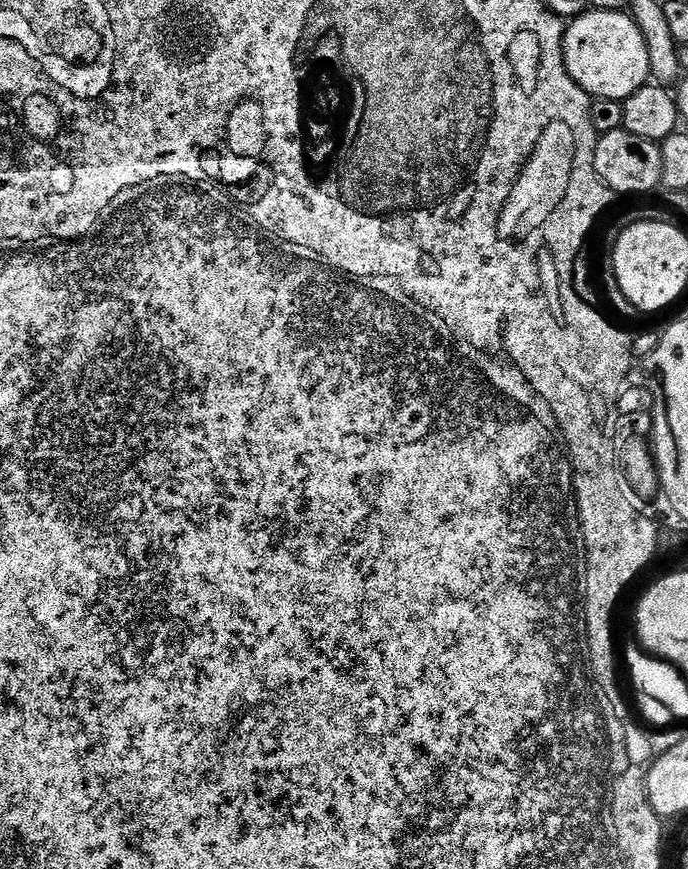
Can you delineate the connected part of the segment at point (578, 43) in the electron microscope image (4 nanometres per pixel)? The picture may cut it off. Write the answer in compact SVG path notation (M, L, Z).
M588 10L575 17L567 25L564 33L564 68L574 78L574 82L589 97L601 96L604 100L623 102L630 94L634 94L645 84L649 83L652 75L650 54L643 36L639 32L631 15L627 11Z

